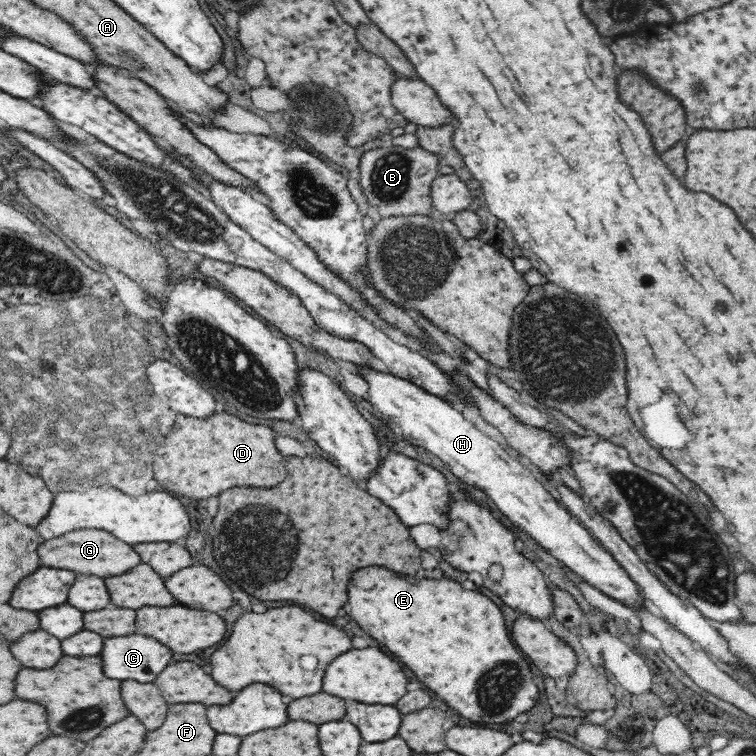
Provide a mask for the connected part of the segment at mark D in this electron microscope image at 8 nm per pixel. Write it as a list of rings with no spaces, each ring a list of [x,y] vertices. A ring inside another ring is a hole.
[[[212,414],[208,418],[176,415],[172,432],[156,450],[156,480],[172,492],[188,498],[208,498],[232,486],[276,486],[282,482],[284,456],[274,446],[275,432],[262,424],[248,424],[232,414]],[[260,480],[260,482],[242,482]]]

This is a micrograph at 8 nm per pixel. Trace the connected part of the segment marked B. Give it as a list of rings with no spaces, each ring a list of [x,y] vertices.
[[[386,144],[367,150],[360,157],[359,170],[361,190],[367,202],[376,207],[381,217],[402,215],[431,215],[431,184],[439,176],[442,162],[434,153],[418,146],[406,147]]]

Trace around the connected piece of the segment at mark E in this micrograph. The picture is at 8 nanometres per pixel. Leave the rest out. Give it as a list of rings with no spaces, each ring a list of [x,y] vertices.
[[[370,566],[352,576],[348,602],[352,618],[462,718],[504,724],[537,703],[538,686],[530,666],[512,642],[500,608],[484,594],[464,590],[448,578],[416,580]]]

